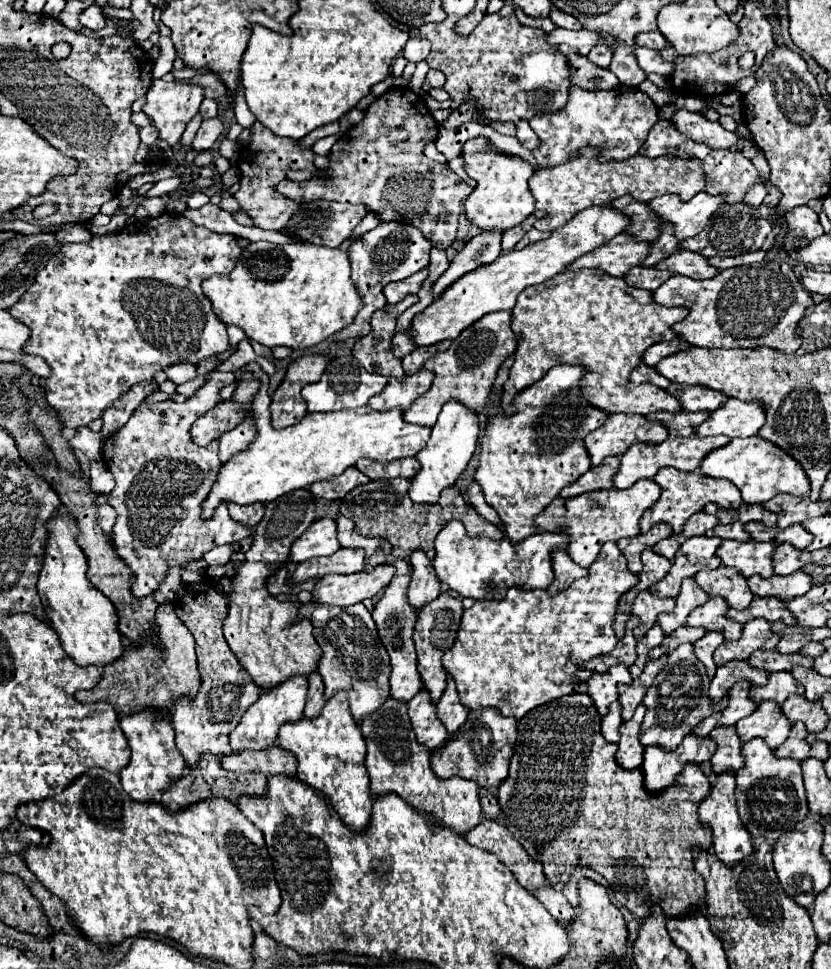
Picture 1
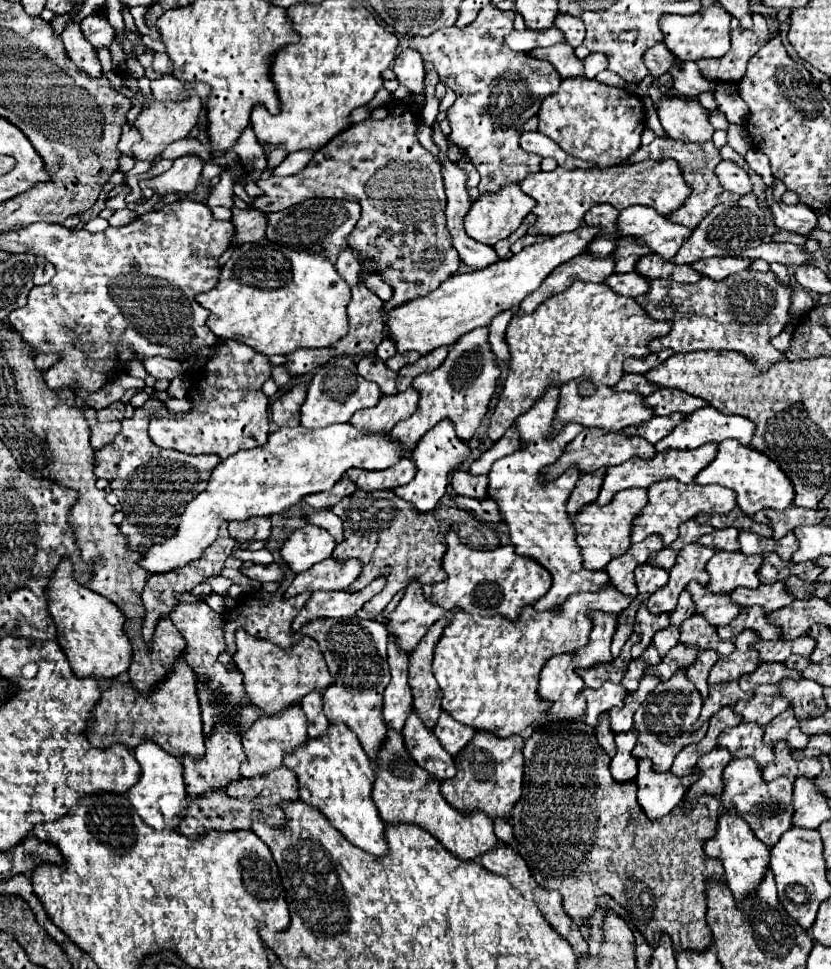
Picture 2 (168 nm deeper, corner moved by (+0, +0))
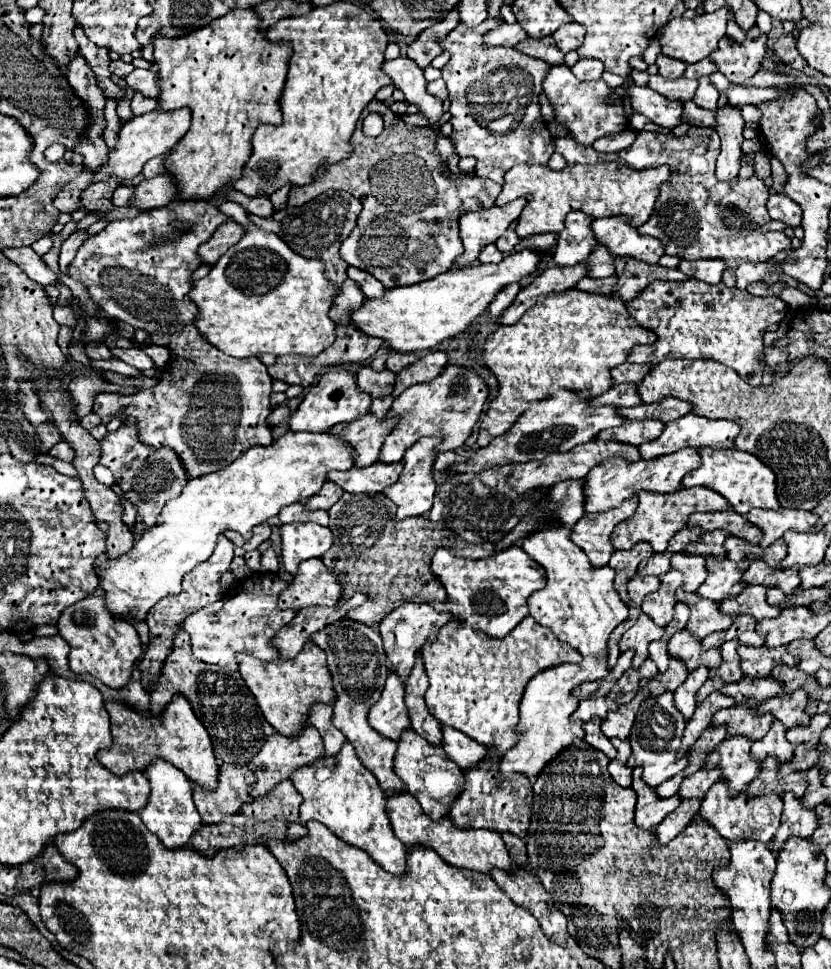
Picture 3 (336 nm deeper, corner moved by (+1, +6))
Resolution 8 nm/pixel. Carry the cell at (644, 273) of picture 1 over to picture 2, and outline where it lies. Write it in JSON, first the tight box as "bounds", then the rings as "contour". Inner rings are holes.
{"bounds":[605,273,649,297],"contour":[[[613,273],[609,275],[609,279],[605,279],[605,285],[611,287],[613,291],[625,295],[625,297],[639,297],[649,289],[649,281],[641,279],[639,273]]]}

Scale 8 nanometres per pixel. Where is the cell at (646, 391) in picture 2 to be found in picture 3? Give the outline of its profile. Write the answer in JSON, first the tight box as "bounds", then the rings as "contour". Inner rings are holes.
{"bounds":[592,383,640,407],"contour":[[[618,383],[600,397],[592,399],[592,405],[616,405],[616,407],[634,407],[640,405],[640,395],[636,383]]]}

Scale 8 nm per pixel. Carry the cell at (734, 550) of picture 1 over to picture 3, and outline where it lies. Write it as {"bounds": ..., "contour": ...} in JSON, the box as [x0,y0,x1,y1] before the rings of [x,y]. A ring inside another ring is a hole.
{"bounds":[698,557,750,601],"contour":[[[706,557],[706,569],[708,569],[708,579],[698,587],[698,595],[712,599],[712,601],[722,601],[724,597],[732,597],[744,589],[742,575],[748,569],[750,561],[732,561],[728,557]]]}

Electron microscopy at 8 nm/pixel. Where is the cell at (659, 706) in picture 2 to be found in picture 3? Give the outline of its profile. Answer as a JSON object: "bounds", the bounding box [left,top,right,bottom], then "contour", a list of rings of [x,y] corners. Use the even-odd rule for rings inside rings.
{"bounds":[628,691,688,787],"contour":[[[666,691],[658,697],[648,697],[642,701],[638,713],[636,713],[636,721],[634,727],[630,731],[630,745],[632,745],[632,755],[628,759],[630,767],[642,767],[642,779],[648,785],[658,787],[662,781],[666,781],[668,777],[680,773],[686,765],[688,765],[688,753],[684,753],[684,757],[678,759],[678,749],[680,749],[680,739],[686,727],[686,719],[682,717],[682,713],[676,709],[674,705],[674,693]]]}

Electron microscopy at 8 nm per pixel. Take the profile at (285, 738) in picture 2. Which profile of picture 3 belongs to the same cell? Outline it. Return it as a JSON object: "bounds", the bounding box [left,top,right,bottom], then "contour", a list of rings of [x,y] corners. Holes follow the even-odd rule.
{"bounds":[250,725,324,797],"contour":[[[304,725],[302,733],[298,733],[294,737],[284,737],[280,733],[274,733],[272,737],[266,737],[266,741],[260,747],[260,751],[252,759],[254,773],[256,773],[256,783],[252,783],[250,795],[252,797],[260,797],[260,793],[268,793],[268,789],[272,789],[272,785],[280,783],[282,779],[288,779],[294,767],[310,765],[310,761],[316,761],[316,757],[322,757],[322,753],[324,753],[322,737],[310,725]]]}

